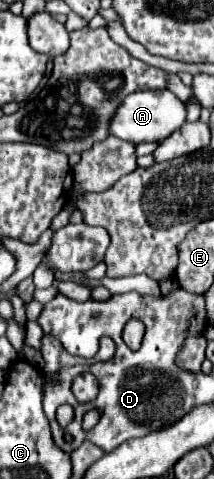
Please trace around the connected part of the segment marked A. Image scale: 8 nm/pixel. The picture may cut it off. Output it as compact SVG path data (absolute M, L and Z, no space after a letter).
M143 90L129 94L117 112L111 116L109 134L121 140L141 144L141 142L161 142L171 132L175 132L185 122L185 104L169 90Z

